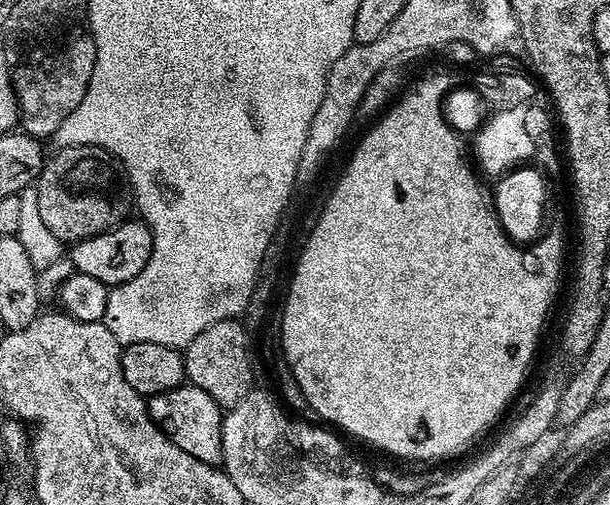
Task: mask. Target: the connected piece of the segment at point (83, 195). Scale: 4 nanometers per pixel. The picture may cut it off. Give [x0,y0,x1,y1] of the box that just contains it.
[36,146,132,242]

